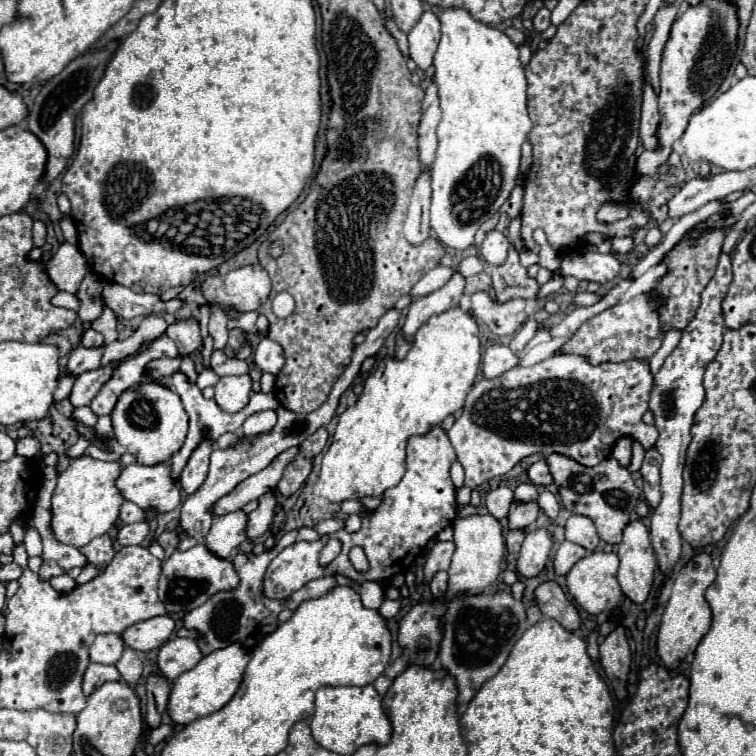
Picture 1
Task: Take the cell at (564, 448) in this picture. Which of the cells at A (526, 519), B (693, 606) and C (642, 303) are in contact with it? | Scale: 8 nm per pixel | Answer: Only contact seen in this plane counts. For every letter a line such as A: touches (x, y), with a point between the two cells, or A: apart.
A: apart
B: apart
C: touches (600, 363)

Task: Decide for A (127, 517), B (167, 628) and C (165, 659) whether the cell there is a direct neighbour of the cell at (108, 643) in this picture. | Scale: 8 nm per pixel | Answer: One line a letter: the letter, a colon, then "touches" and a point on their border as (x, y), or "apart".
A: apart
B: touches (122, 640)
C: apart

